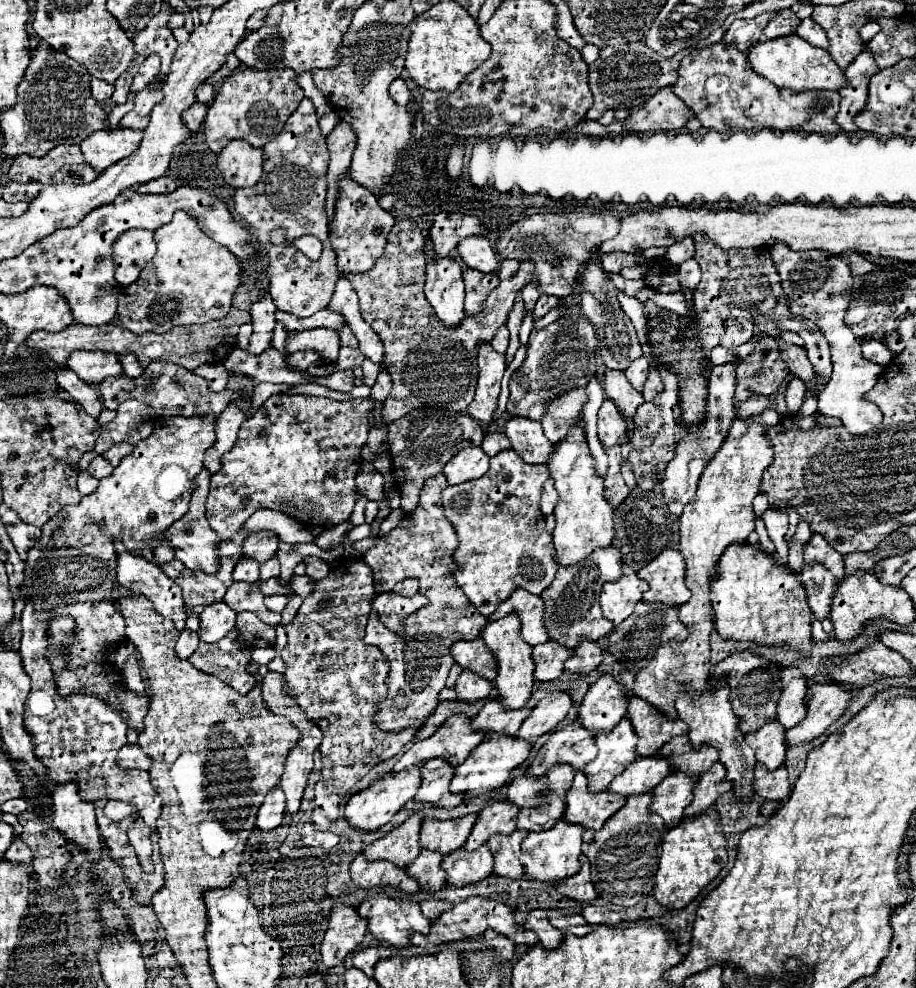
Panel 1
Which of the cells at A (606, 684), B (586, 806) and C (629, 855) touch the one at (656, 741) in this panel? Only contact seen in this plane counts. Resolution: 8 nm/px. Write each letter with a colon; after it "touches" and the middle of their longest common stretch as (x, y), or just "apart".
A: touches (626, 708)
B: apart
C: apart

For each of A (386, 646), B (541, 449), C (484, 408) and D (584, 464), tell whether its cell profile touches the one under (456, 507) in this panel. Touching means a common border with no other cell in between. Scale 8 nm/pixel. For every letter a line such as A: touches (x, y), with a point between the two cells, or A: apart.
A: touches (455, 560)
B: touches (524, 461)
C: apart
D: touches (554, 550)

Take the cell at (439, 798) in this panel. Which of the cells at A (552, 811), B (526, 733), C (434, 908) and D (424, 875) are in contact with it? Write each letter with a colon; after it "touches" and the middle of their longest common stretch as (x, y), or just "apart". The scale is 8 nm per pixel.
A: apart
B: apart
C: apart
D: apart

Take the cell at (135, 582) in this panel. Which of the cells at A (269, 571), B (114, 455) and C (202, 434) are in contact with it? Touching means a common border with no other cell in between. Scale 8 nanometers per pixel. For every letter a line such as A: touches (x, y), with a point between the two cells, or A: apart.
A: apart
B: apart
C: touches (116, 555)

